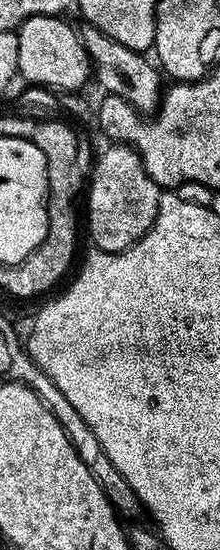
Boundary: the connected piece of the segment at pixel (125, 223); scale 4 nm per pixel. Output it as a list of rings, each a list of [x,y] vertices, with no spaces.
[[[110,145],[110,148],[94,163],[94,172],[88,175],[88,191],[90,196],[86,199],[86,211],[84,207],[84,227],[90,230],[90,239],[95,248],[100,251],[123,251],[128,249],[140,237],[148,233],[148,229],[156,221],[156,213],[160,205],[160,197],[163,192],[156,181],[148,175],[142,164],[142,158],[138,156],[134,148],[125,145]]]

